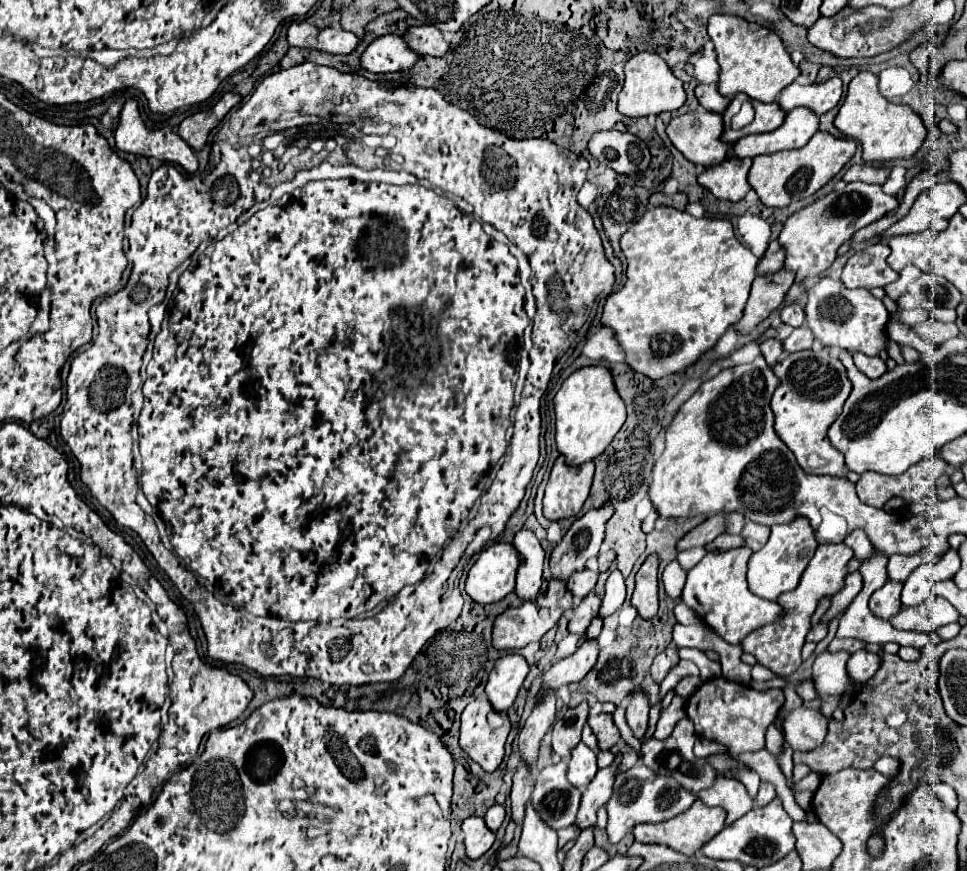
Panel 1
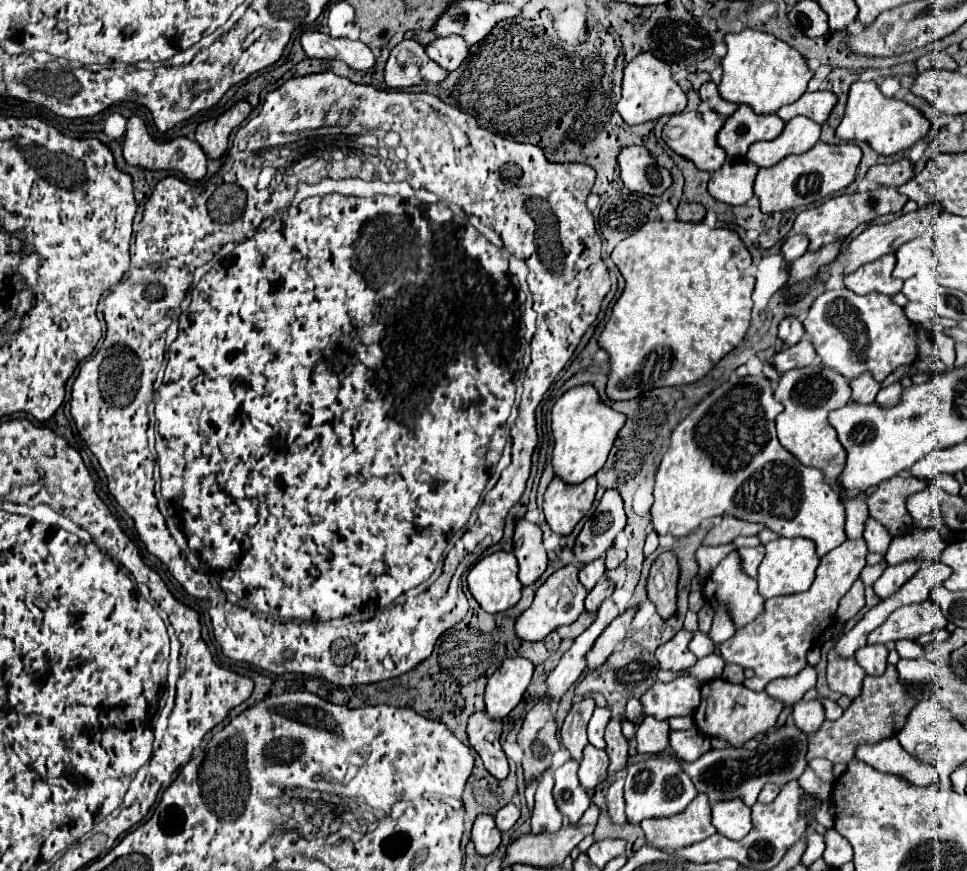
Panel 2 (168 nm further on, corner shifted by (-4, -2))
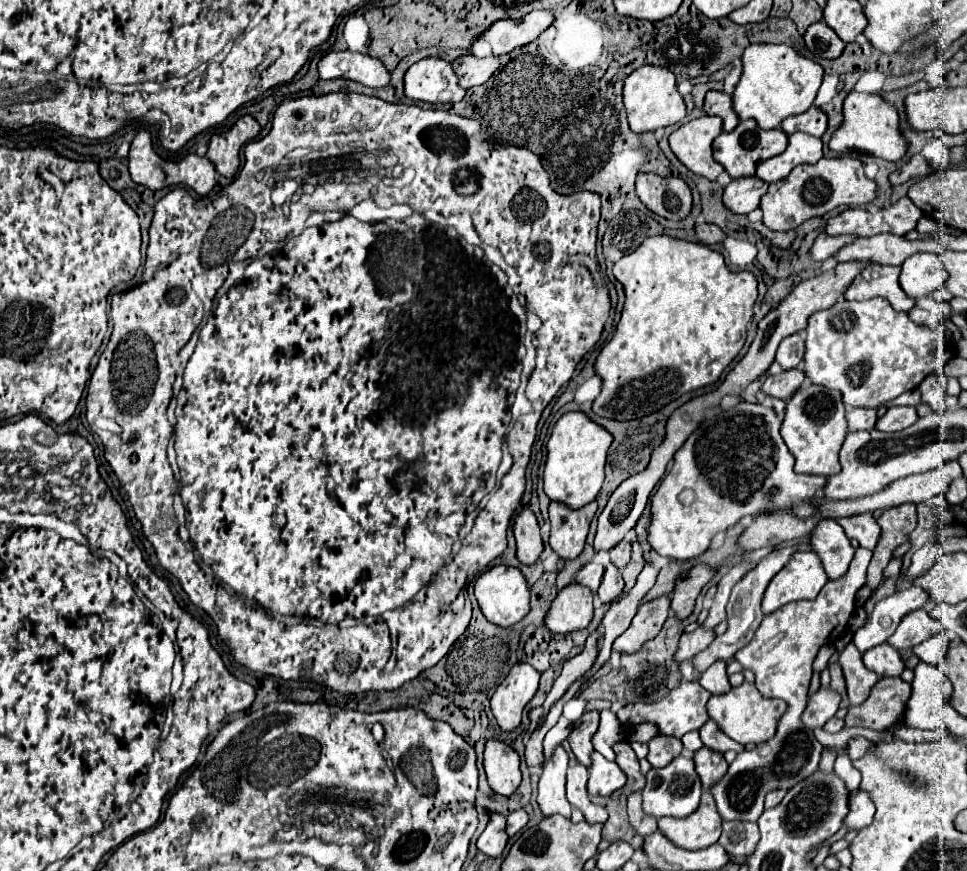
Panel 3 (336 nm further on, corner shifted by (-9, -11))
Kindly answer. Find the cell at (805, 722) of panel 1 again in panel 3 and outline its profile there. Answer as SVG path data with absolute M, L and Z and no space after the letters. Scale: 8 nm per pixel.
M820 688L818 692L814 692L808 700L808 706L802 714L802 722L814 730L814 728L822 728L838 710L840 706L840 694L834 692L832 688Z

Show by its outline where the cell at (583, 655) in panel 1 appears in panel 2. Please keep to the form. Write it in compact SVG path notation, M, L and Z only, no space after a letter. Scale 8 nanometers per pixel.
M627 609L625 613L621 613L617 619L613 619L609 623L609 627L601 633L601 637L597 639L597 643L593 645L593 651L589 651L589 655L585 655L585 671L595 671L599 669L607 657L615 651L615 647L623 641L625 633L627 633L627 625L631 623L635 615L635 609Z

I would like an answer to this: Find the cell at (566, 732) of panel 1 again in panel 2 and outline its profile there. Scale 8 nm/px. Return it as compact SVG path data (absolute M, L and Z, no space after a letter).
M583 699L581 703L575 703L571 711L567 713L563 727L561 727L561 743L565 749L571 753L575 761L583 757L583 747L589 743L587 741L587 723L593 715L595 701L593 699Z

